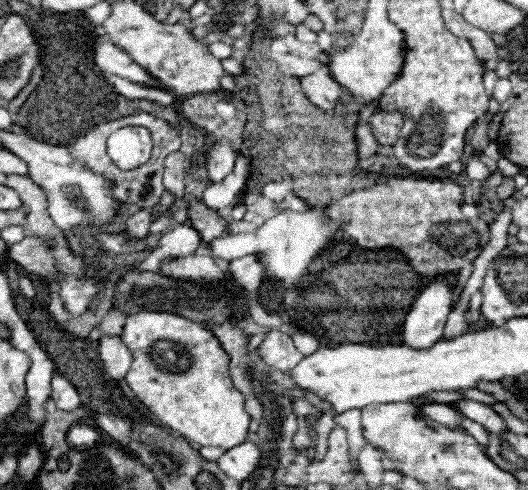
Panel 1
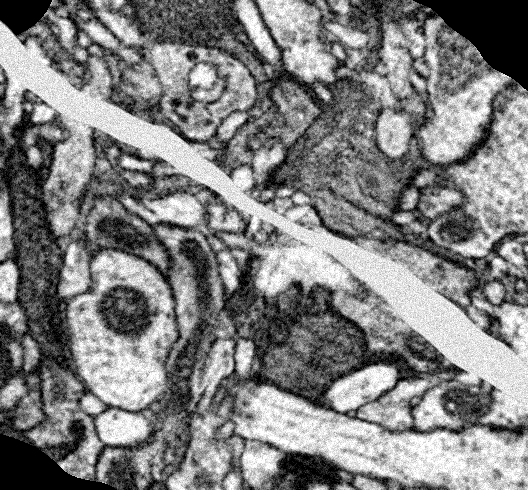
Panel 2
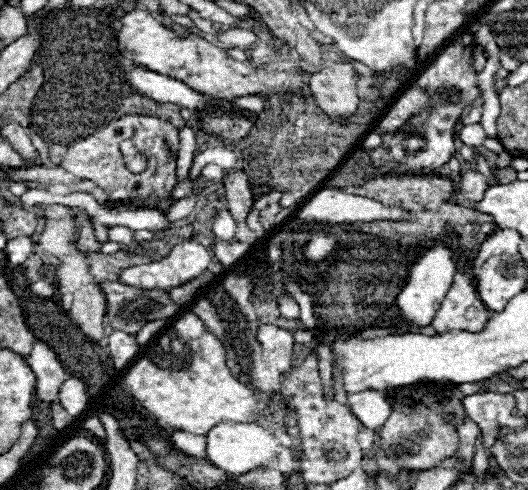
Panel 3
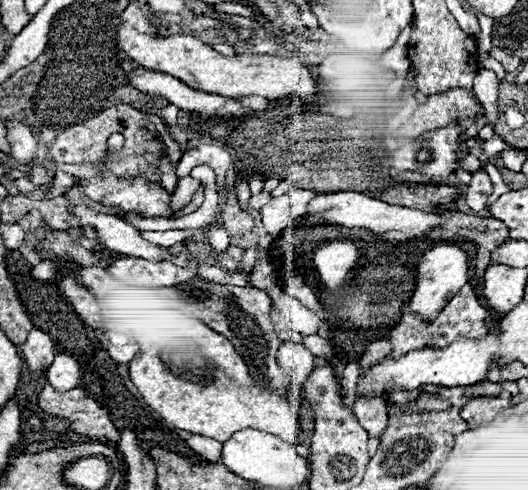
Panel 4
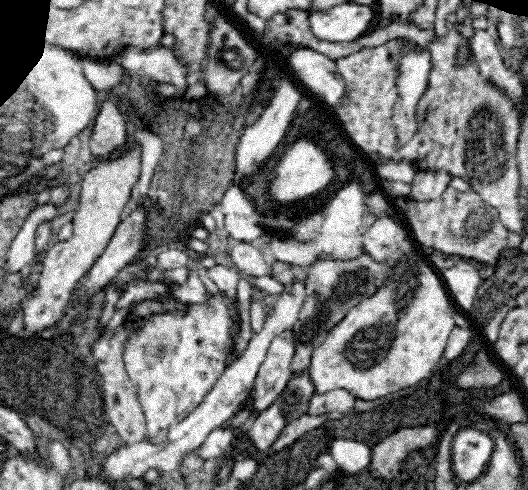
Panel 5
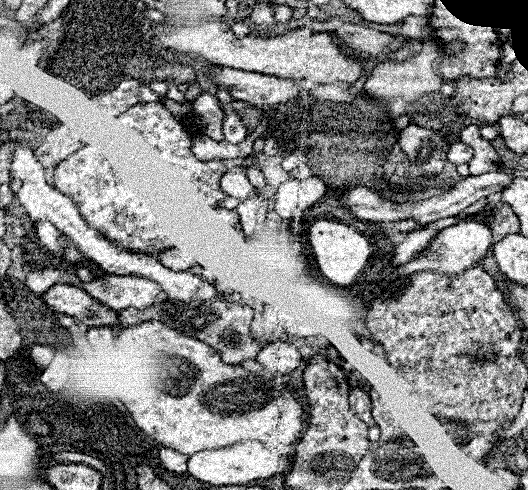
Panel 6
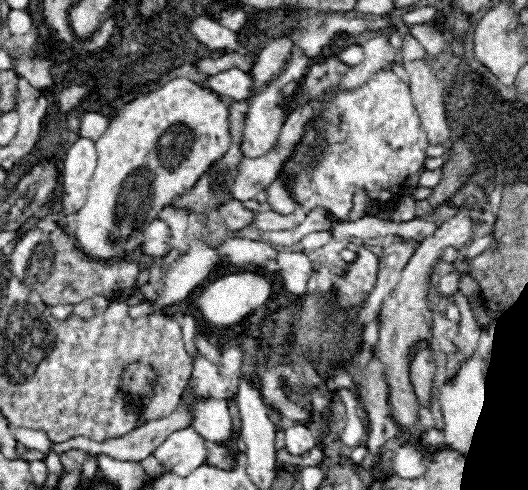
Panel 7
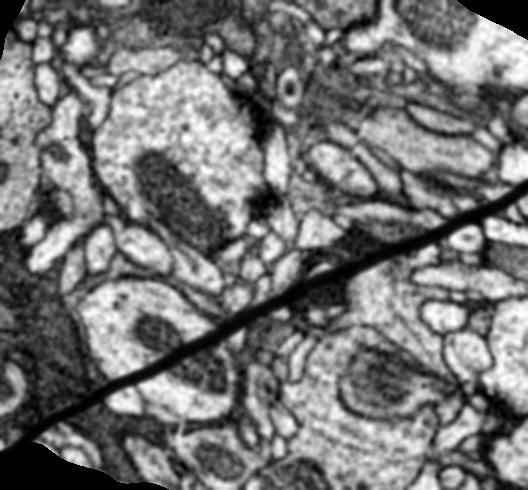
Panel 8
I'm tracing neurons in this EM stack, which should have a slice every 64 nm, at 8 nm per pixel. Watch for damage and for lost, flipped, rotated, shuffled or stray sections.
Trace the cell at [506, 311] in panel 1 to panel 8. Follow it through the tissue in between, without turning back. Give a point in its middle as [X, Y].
[466, 352]

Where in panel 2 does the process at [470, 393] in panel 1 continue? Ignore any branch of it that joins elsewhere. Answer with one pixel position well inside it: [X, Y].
[377, 488]

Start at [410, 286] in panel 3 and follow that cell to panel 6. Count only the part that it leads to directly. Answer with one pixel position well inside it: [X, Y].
[457, 249]

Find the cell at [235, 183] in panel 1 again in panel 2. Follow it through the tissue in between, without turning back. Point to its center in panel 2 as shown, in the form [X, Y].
[241, 179]

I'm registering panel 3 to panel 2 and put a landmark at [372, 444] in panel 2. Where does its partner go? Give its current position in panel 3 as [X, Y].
[465, 349]

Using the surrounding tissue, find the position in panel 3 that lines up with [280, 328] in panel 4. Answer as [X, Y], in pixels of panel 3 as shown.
[264, 309]

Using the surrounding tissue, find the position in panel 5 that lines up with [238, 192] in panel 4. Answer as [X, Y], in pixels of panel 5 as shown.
[212, 251]

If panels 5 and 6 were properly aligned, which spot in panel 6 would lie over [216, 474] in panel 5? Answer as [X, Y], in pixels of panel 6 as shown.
[28, 253]

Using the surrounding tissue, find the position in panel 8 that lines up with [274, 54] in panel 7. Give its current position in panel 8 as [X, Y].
[75, 206]

